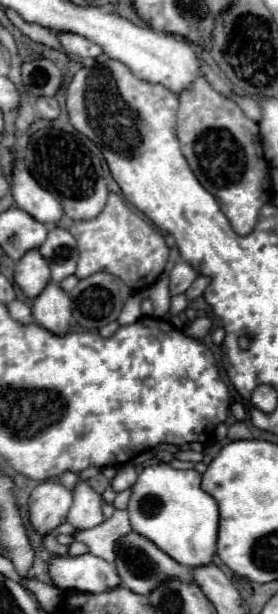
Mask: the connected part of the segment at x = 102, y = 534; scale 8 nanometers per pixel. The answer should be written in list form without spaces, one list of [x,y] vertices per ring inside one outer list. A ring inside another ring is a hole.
[[[114,510],[112,518],[102,522],[102,526],[90,528],[90,530],[76,530],[72,538],[76,542],[82,542],[92,556],[104,558],[106,562],[116,560],[116,544],[122,536],[130,534],[130,520],[126,510]]]

